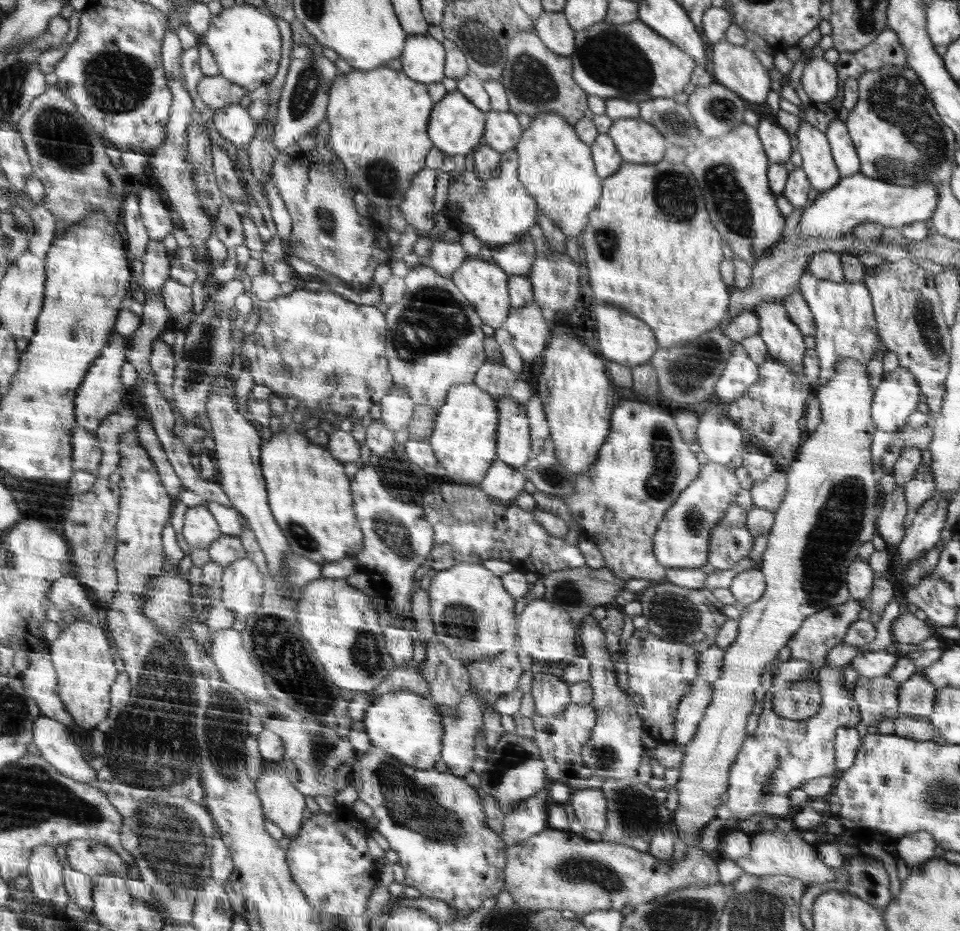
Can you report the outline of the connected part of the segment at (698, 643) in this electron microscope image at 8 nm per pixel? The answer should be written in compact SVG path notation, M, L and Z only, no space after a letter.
M663 581L653 583L639 593L638 596L637 600L641 602L643 608L641 614L648 619L647 627L650 632L662 638L670 638L689 644L692 648L696 648L699 654L715 644L717 632L728 619L722 611L725 604L718 601L710 590L681 588L678 585Z

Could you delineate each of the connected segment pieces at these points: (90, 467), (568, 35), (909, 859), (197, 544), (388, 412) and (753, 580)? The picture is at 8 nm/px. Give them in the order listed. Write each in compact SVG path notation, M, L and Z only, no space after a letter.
M73 427L72 446L74 470L87 470L96 475L104 456L101 452L100 439L94 432Z
M544 11L536 20L534 32L545 43L546 48L569 57L576 50L574 28L569 24L564 11Z
M928 833L908 834L895 843L897 845L895 856L902 858L908 869L914 870L916 866L926 864L935 857L937 844Z
M204 504L188 507L182 534L190 549L207 549L222 535L217 519Z
M396 389L386 395L380 402L381 421L393 431L408 427L413 412L417 406L412 397L404 390Z
M760 567L751 568L735 576L728 590L732 592L734 600L742 608L756 602L764 595L765 576L761 573Z

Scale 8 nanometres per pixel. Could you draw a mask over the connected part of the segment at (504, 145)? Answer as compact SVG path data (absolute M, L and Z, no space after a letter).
M511 110L505 112L488 111L486 119L486 144L505 153L515 148L523 133L516 113Z

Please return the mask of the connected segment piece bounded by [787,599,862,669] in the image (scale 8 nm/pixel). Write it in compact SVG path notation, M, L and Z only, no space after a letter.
M851 599L849 602L842 603L838 606L825 608L816 615L809 616L805 620L801 630L794 635L794 638L787 644L791 650L792 659L809 660L809 664L813 668L820 668L826 665L826 655L828 651L844 642L845 636L848 634L849 627L858 620L858 614L861 610L860 602Z

